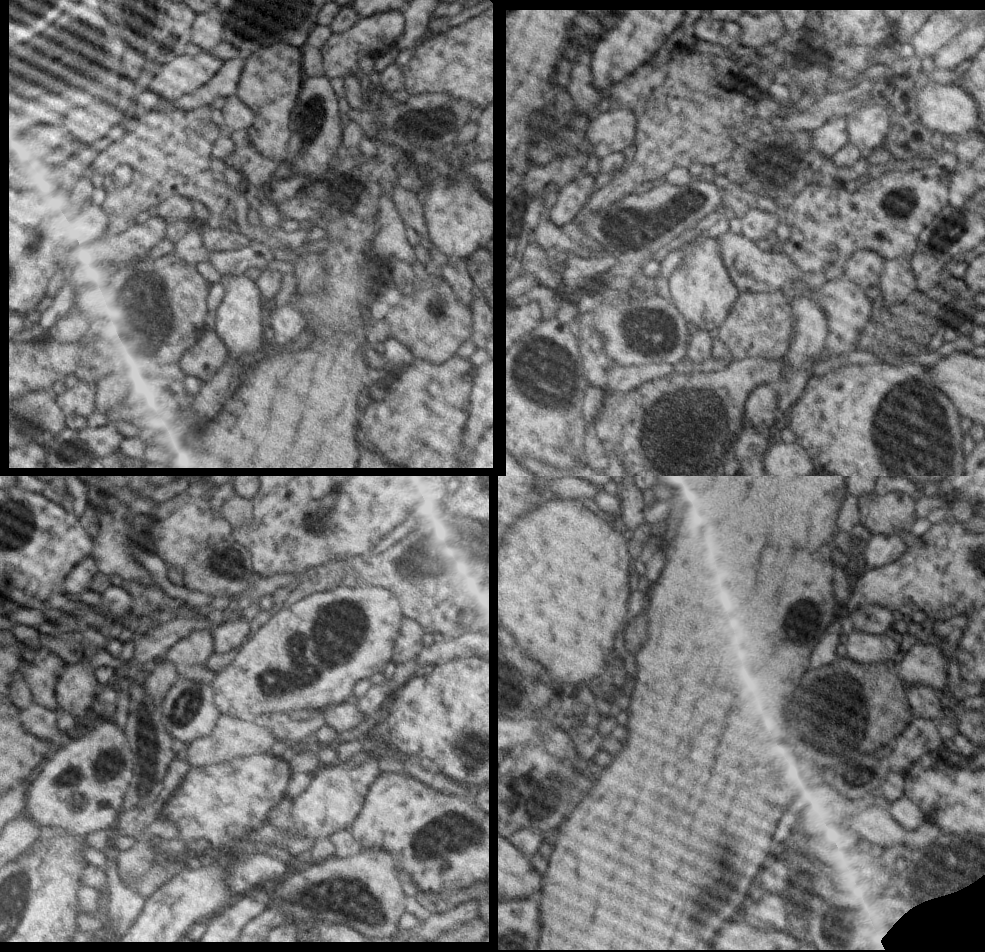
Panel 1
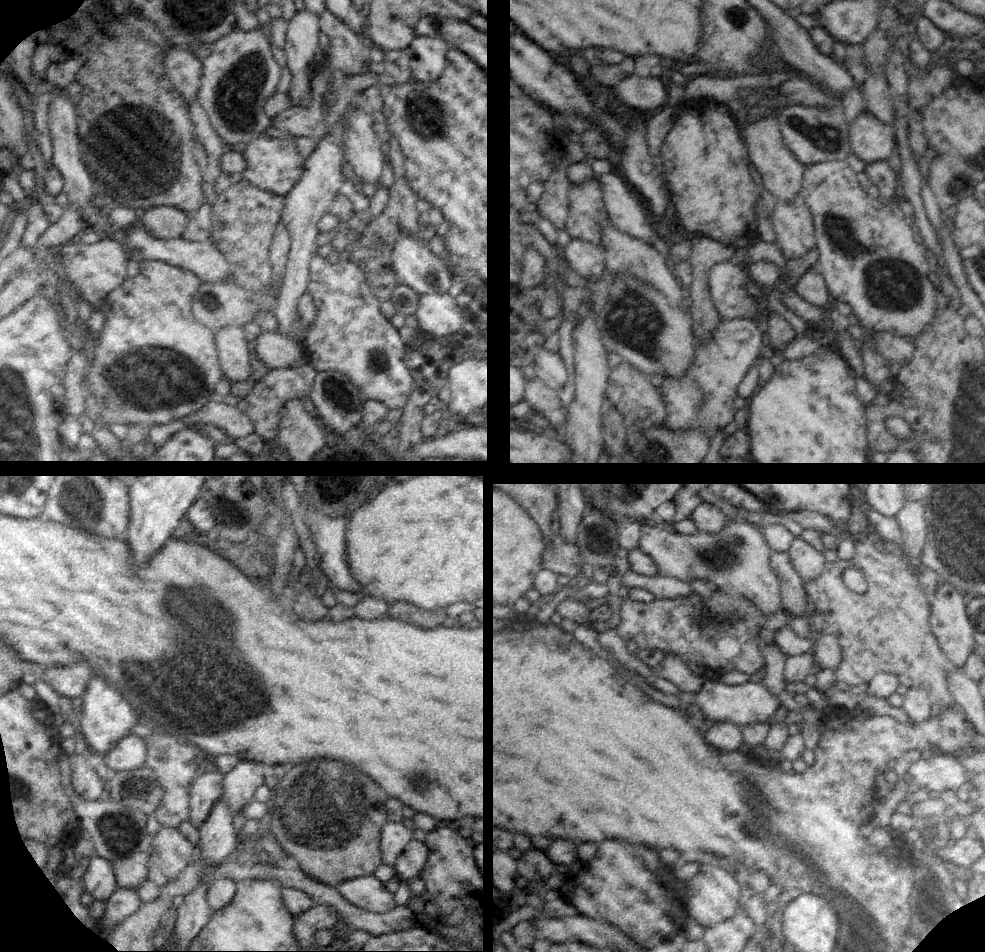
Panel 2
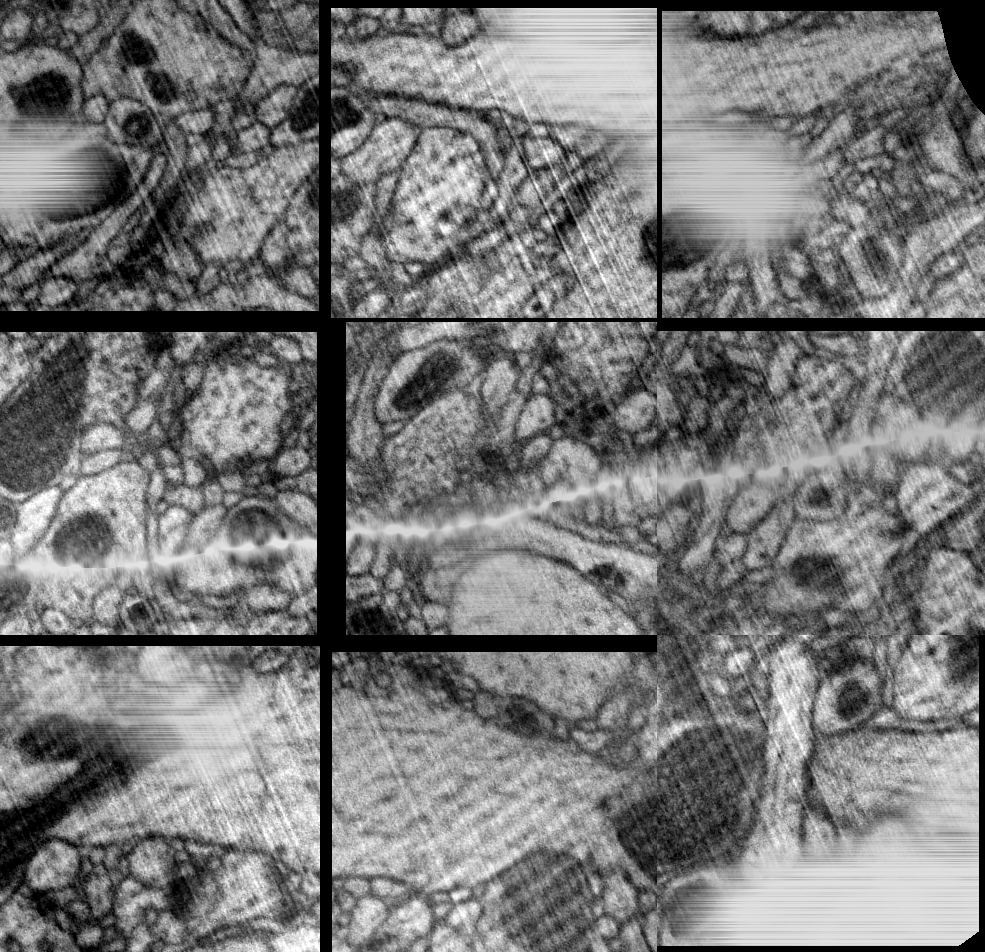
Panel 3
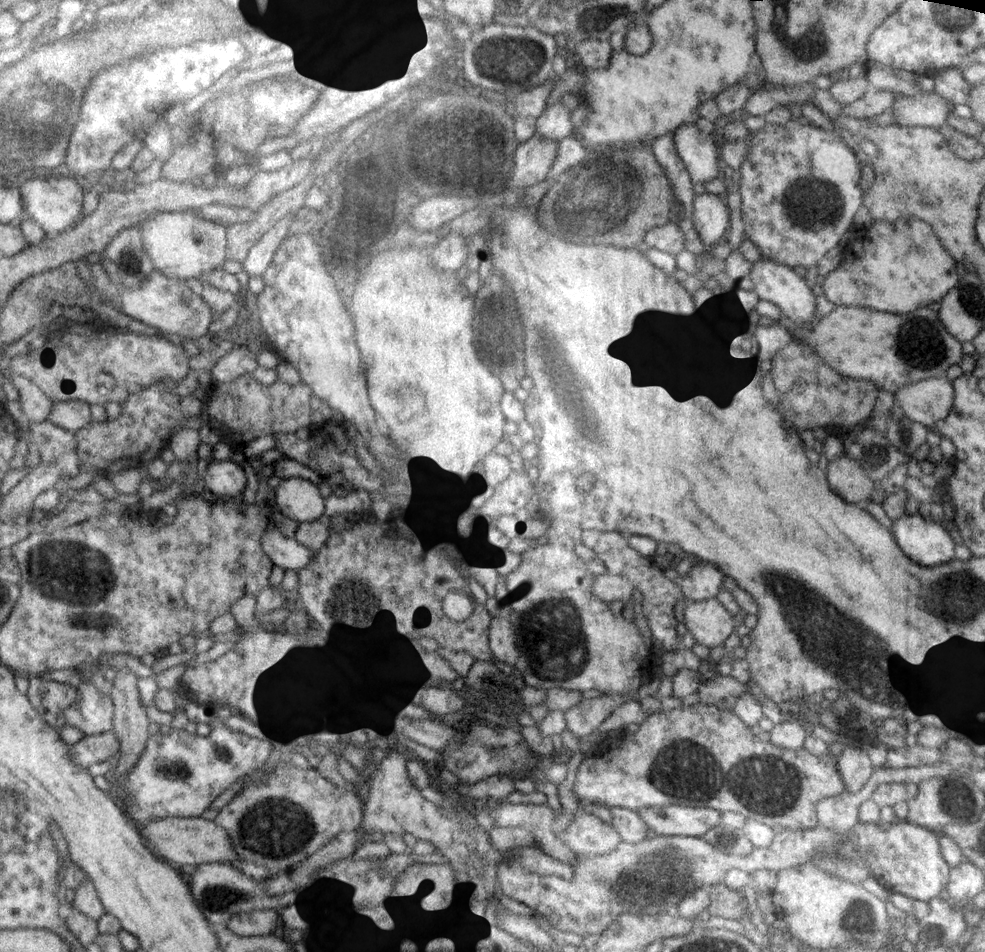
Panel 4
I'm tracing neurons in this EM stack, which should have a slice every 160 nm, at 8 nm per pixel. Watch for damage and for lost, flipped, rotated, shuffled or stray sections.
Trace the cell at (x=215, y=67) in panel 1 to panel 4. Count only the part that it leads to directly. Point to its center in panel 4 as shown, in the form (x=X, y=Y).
(x=692, y=821)

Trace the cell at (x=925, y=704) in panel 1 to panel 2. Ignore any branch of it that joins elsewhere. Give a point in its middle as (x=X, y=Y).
(x=306, y=923)

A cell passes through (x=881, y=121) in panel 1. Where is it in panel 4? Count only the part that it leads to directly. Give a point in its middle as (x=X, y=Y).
(x=224, y=478)

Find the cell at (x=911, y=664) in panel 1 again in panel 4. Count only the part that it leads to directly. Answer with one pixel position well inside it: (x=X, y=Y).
(x=695, y=147)

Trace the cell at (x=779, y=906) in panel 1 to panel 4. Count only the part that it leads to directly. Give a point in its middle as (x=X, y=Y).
(x=474, y=2)

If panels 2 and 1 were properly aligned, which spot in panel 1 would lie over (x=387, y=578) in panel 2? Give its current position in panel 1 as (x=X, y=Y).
(x=605, y=656)

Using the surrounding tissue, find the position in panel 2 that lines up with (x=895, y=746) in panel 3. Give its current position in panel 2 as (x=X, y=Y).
(x=29, y=548)

